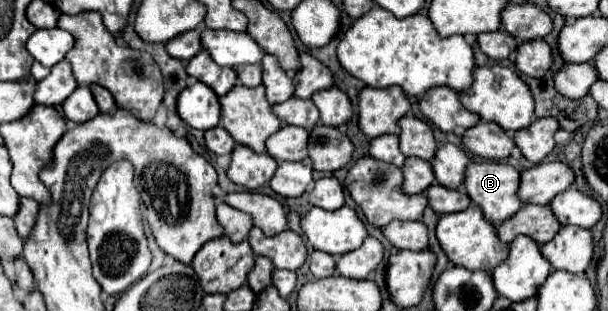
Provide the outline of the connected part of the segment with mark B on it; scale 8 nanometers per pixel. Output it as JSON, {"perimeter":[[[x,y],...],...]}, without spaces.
{"perimeter":[[[469,163],[463,179],[463,189],[467,191],[471,203],[475,203],[483,211],[483,217],[491,225],[499,225],[519,211],[521,201],[517,197],[517,185],[519,171],[505,163]]]}

